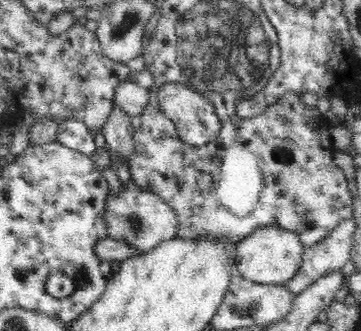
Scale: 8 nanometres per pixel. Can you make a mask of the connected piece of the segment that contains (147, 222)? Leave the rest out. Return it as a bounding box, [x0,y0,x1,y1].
[106,180,178,253]

